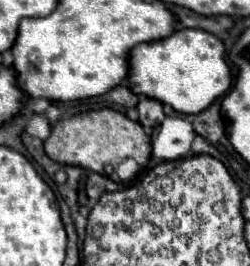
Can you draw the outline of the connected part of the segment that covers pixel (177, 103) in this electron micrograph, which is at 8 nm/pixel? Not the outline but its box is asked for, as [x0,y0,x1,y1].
[129,29,231,113]

